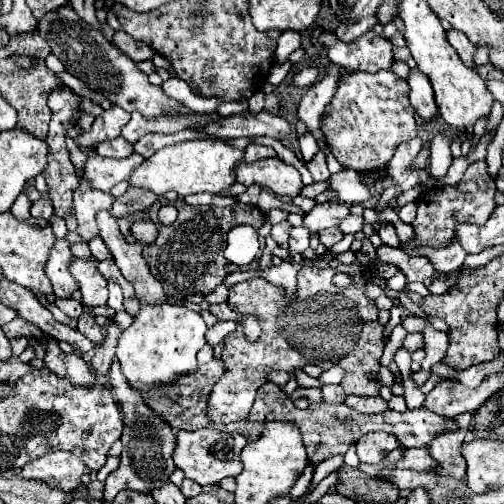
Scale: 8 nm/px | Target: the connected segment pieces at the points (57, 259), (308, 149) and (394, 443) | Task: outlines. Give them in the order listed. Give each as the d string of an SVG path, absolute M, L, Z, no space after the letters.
M57 240L55 248L51 250L49 262L47 262L47 276L53 284L53 294L57 298L69 298L73 294L73 290L79 288L79 282L69 272L69 266L73 260L75 260L75 256L69 248L69 242Z
M311 132L301 136L301 158L303 158L303 162L309 162L317 150L319 150L319 146L317 146L317 140L311 136Z
M369 432L357 442L357 456L361 462L379 464L389 452L399 448L399 440L387 432Z

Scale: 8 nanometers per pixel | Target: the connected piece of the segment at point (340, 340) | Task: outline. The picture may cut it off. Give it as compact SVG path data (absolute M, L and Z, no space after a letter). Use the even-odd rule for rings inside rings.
M359 262L351 264L351 266L339 266L339 268L307 268L303 266L297 274L297 294L293 300L287 298L285 288L271 284L265 278L253 278L247 282L239 282L229 290L229 298L227 304L233 312L237 314L253 314L259 318L261 324L261 336L255 342L249 342L245 338L243 332L243 324L237 324L237 328L231 332L233 340L223 340L223 366L225 366L225 374L219 378L219 382L215 384L211 398L209 398L209 412L211 412L211 420L219 422L219 424L229 424L241 418L247 418L253 400L255 400L255 390L267 382L269 372L273 370L285 370L285 372L293 372L297 368L303 368L305 364L317 364L321 368L331 368L331 366L341 366L345 370L345 380L343 380L343 390L345 394L357 394L357 396L377 396L379 394L379 384L369 380L367 376L371 372L379 370L379 358L383 354L383 324L377 322L377 308L373 304L373 300L369 300L363 290L365 290L365 276L363 276L363 266ZM335 274L347 274L351 276L351 286L349 288L337 288L333 284L333 276Z

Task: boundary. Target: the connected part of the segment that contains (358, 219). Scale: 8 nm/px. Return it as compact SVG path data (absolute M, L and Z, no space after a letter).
M349 214L347 220L341 220L339 228L341 228L343 234L357 234L359 230L363 230L363 224L365 224L363 216L353 216L353 214Z

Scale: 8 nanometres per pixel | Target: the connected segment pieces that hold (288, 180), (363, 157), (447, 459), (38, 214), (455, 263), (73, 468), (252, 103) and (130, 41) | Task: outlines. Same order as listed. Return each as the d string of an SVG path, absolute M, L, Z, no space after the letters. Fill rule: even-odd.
M277 156L257 160L253 164L241 164L237 168L237 182L245 186L259 184L277 196L289 196L289 198L297 196L305 186L299 170L295 166L285 164Z
M357 72L341 76L337 92L327 104L321 122L325 142L341 166L357 172L377 172L385 168L401 142L417 136L415 110L409 104L409 86L393 72Z
M459 414L453 420L457 422L457 426L465 426L467 432L463 432L463 428L441 432L429 446L431 456L435 456L435 460L439 460L441 464L437 474L443 478L465 476L465 460L461 456L461 446L465 444L467 436L471 436L471 426L467 426L467 422L471 422L471 414Z
M41 198L41 200L33 202L31 216L33 218L45 218L45 220L49 220L53 216L53 204L51 204L51 200L49 198Z
M453 240L447 248L441 248L441 250L425 250L429 260L435 264L435 268L443 274L449 274L449 272L457 272L457 268L461 268L463 264L463 258L465 258L465 250L461 248L461 244L457 240ZM461 252L461 256L457 254Z
M49 452L37 460L31 460L23 466L23 478L39 478L55 488L73 490L81 484L81 474L85 464L71 452Z
M263 91L256 92L253 96L248 100L248 112L251 114L256 114L261 112L264 109L264 98L265 93Z
M115 32L115 38L113 38L113 44L119 52L123 52L127 58L135 60L135 62L141 62L141 60L153 60L155 56L155 50L135 38L131 38L127 32Z

